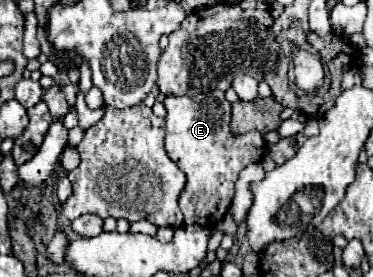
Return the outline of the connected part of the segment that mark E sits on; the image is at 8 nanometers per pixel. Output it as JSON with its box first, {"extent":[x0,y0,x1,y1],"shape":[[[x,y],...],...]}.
{"extent":[163,90,265,228],"shape":[[[219,90],[197,94],[195,98],[167,96],[163,104],[167,108],[165,150],[187,176],[187,184],[179,198],[185,224],[213,228],[223,220],[231,206],[237,174],[263,158],[265,140],[259,132],[235,134],[231,130],[231,104]]]}

